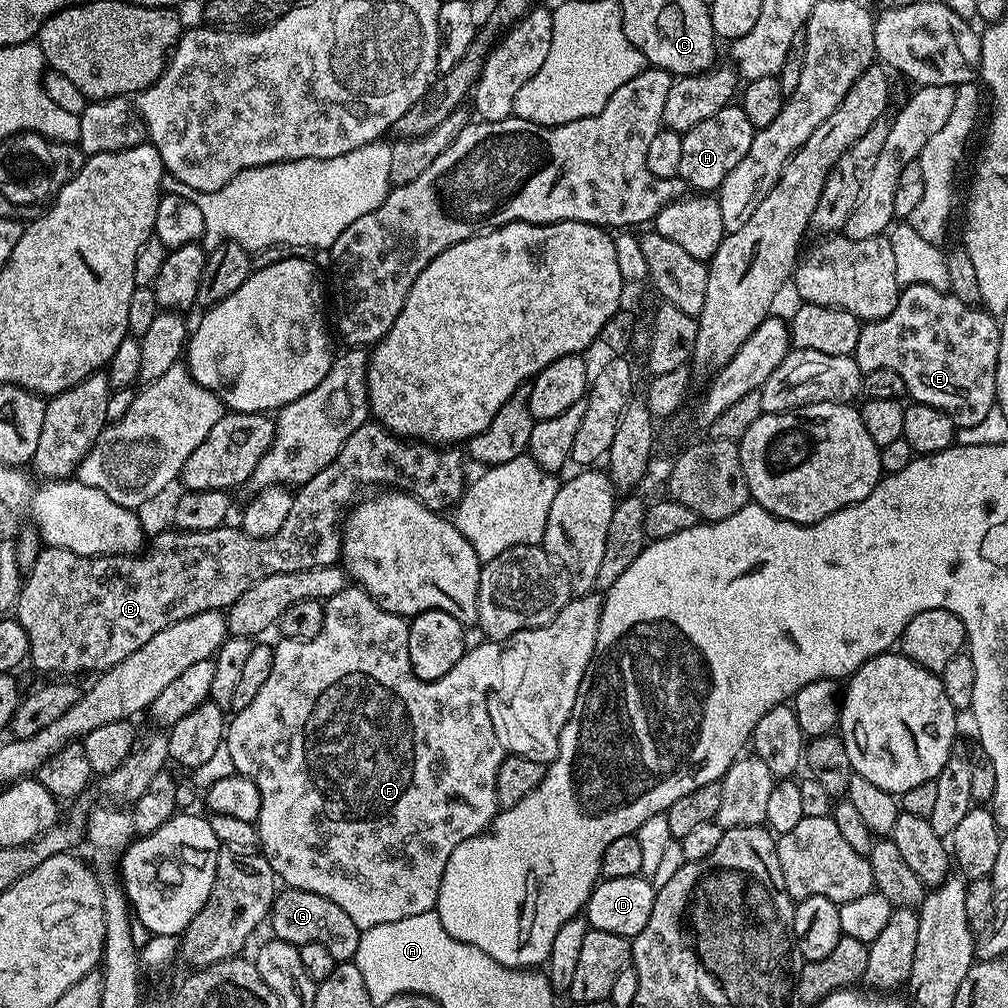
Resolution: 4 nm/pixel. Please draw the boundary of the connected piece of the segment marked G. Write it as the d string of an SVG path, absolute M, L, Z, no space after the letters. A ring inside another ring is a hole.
M290 887L277 891L270 913L271 924L271 935L275 939L297 946L318 943L326 946L338 962L348 962L355 957L362 931L358 926L354 926L354 921L342 911L342 906L334 906L330 898L322 898L322 894L310 894L310 890Z

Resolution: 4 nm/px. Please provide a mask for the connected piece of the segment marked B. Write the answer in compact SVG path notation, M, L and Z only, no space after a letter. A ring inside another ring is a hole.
M369 422L358 426L338 450L334 462L326 470L318 470L314 478L295 489L286 522L278 534L266 538L250 538L239 527L221 526L201 532L160 532L137 555L83 556L65 548L41 547L32 569L27 569L14 618L26 630L30 640L28 660L40 672L57 672L60 678L75 677L75 672L107 672L122 658L130 658L134 650L146 646L158 630L166 630L174 622L182 622L194 614L227 610L254 582L262 582L270 574L294 574L298 570L314 570L318 566L336 564L342 556L342 521L346 513L369 490L406 492L433 510L456 506L466 487L464 460L456 446L436 447L418 440L395 436L381 424Z

